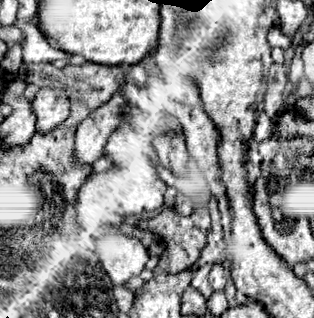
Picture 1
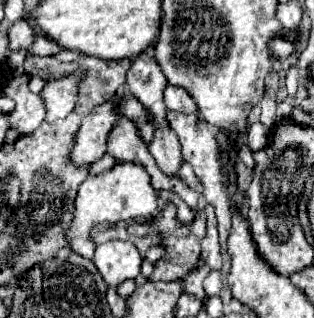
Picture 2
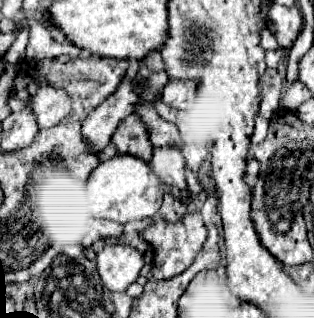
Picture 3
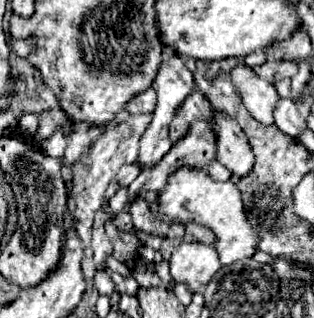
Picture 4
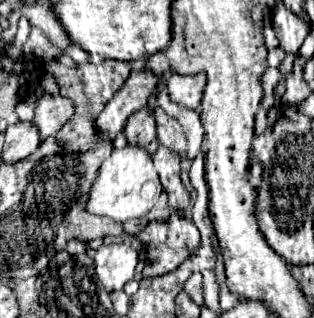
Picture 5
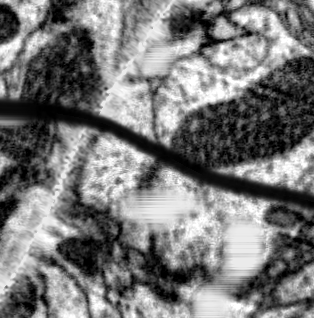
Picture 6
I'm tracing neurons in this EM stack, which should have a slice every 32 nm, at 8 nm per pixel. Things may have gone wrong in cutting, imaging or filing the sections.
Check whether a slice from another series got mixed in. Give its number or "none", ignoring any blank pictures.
6

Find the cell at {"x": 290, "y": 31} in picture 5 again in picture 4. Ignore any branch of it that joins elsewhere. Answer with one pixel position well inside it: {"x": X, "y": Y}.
{"x": 22, "y": 3}

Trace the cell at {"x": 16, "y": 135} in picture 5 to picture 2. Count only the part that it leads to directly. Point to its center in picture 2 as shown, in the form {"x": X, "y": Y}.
{"x": 29, "y": 112}

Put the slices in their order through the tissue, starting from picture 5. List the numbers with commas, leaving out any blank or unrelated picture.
5, 3, 1, 2, 4

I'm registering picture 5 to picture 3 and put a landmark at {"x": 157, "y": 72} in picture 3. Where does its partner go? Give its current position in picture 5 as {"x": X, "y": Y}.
{"x": 160, "y": 71}

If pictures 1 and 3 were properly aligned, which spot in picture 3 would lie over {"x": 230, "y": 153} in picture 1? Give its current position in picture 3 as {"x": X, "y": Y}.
{"x": 225, "y": 159}

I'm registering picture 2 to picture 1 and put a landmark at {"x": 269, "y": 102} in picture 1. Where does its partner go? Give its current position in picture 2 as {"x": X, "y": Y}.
{"x": 264, "y": 108}

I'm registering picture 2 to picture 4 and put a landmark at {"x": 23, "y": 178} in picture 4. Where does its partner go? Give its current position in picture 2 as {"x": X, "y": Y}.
{"x": 288, "y": 174}

